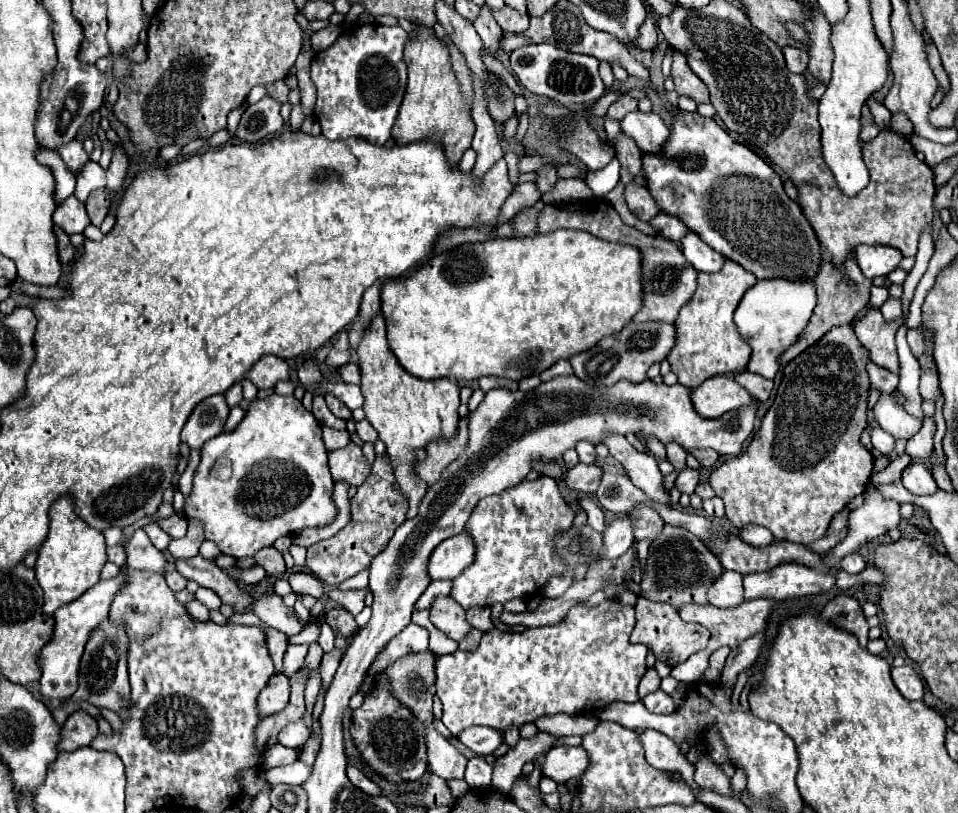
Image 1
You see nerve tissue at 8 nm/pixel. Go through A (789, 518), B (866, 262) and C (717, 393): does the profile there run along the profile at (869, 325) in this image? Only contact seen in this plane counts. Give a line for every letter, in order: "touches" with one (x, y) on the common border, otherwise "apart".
A: touches (862, 343)
B: apart
C: apart

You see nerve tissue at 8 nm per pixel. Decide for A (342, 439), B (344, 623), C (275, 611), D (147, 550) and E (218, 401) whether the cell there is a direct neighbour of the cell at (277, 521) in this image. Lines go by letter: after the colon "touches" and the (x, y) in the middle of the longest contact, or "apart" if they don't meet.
A: touches (323, 440)
B: apart
C: apart
D: apart
E: touches (210, 439)

